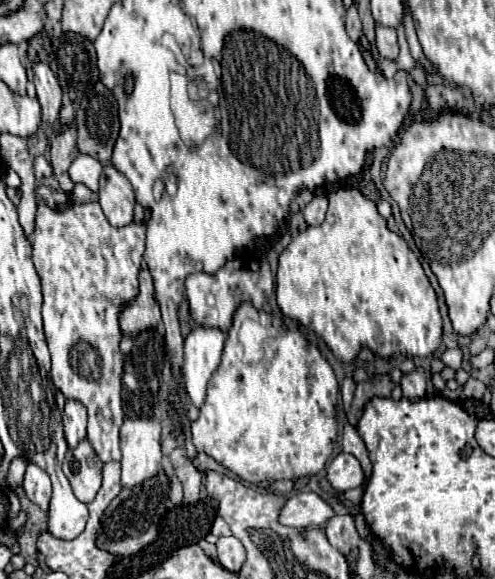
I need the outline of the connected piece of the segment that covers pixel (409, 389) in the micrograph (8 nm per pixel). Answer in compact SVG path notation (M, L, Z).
M415 368L409 374L403 374L401 378L401 388L403 388L403 396L409 400L419 400L425 396L425 384L427 384L427 374L423 368Z

